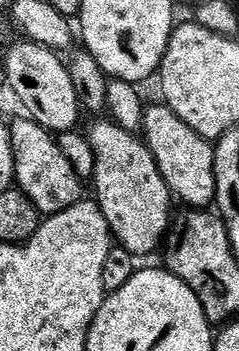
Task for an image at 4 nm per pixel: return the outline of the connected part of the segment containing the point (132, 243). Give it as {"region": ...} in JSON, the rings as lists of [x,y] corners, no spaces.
{"region":[[[109,118],[95,120],[98,121],[88,129],[94,155],[92,185],[98,191],[96,203],[102,207],[111,237],[136,258],[142,258],[158,247],[159,251],[172,227],[170,187],[164,182],[154,155],[135,133],[124,130]]]}

